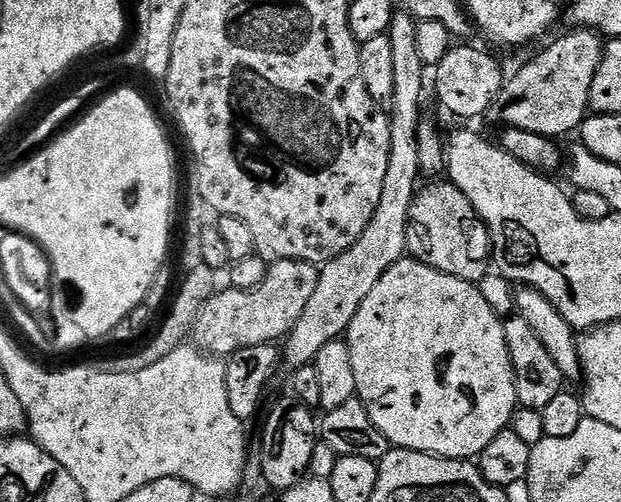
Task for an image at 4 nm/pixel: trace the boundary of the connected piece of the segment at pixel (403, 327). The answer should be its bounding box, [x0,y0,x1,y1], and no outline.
[347,258,519,461]

